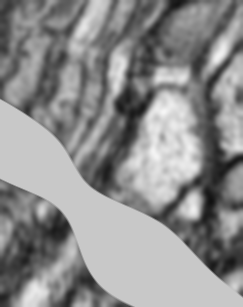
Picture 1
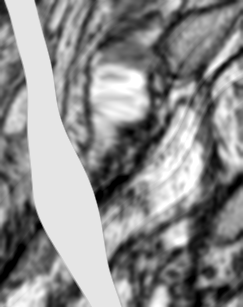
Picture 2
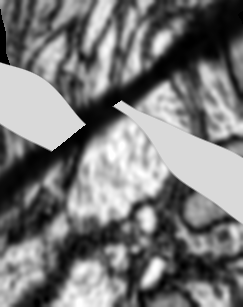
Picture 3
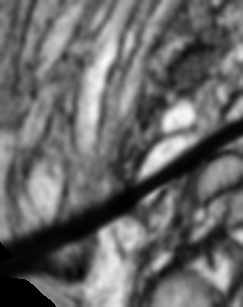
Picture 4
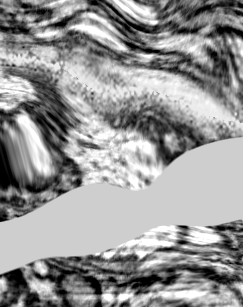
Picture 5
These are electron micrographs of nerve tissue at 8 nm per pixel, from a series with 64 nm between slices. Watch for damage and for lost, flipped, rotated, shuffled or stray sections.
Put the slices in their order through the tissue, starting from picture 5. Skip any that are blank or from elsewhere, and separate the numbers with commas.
5, 4, 3, 1, 2

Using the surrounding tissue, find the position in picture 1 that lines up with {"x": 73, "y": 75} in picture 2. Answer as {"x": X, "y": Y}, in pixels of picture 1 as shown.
{"x": 92, "y": 65}

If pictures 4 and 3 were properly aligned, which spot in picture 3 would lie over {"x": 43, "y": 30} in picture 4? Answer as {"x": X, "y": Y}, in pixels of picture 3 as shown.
{"x": 42, "y": 37}

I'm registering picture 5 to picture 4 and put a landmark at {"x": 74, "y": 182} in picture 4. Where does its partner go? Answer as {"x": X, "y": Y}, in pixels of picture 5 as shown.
{"x": 121, "y": 68}

